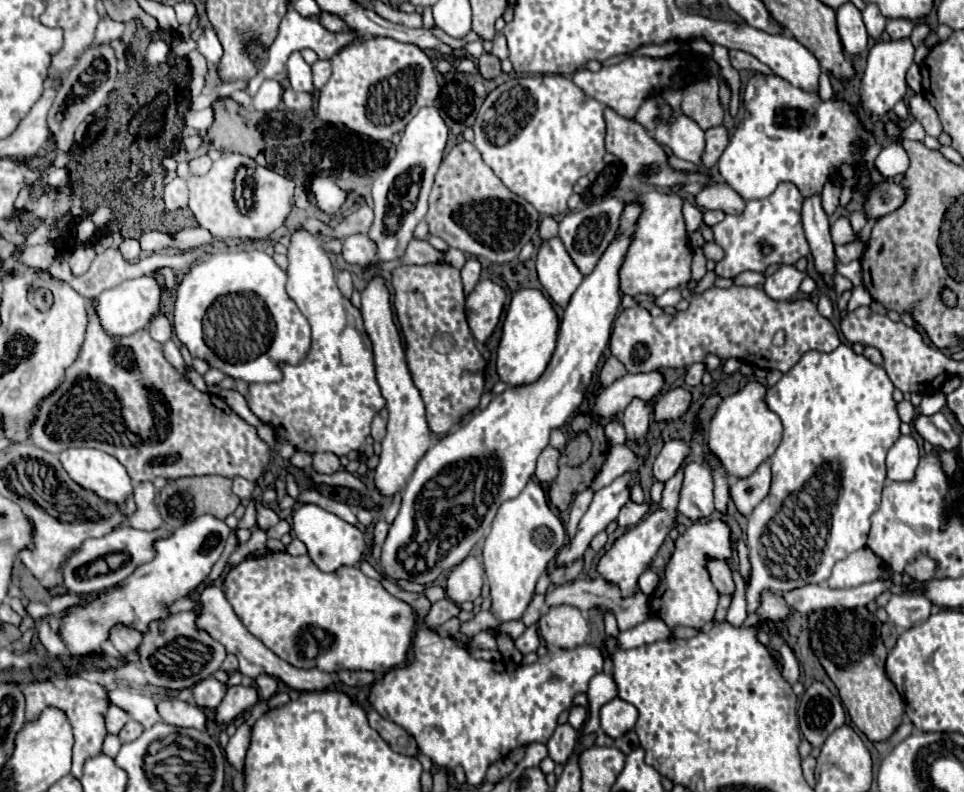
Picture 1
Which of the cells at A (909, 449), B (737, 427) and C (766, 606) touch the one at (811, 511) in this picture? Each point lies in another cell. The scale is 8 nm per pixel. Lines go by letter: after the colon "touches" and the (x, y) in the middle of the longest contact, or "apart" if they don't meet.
A: touches (886, 456)
B: touches (779, 420)
C: touches (760, 595)

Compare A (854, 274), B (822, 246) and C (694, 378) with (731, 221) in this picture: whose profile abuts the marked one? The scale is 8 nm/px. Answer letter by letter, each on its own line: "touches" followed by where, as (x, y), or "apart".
A: apart
B: touches (803, 227)
C: apart

